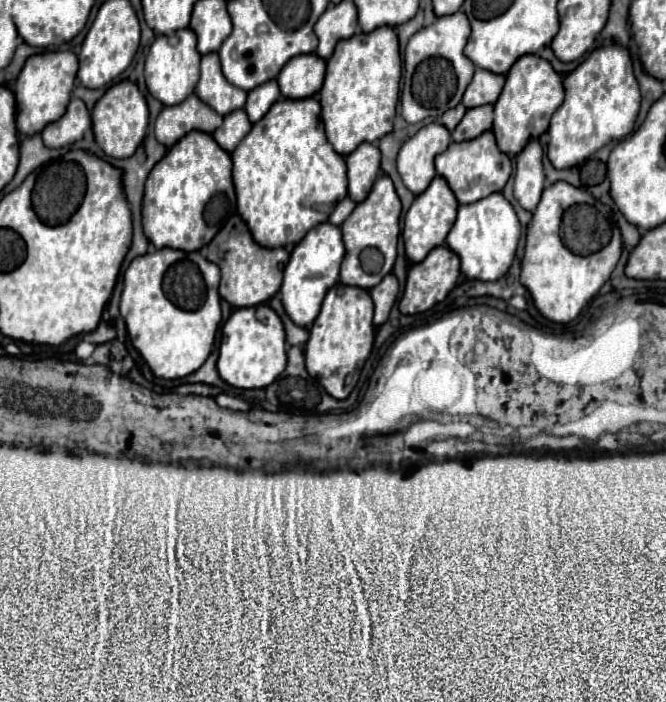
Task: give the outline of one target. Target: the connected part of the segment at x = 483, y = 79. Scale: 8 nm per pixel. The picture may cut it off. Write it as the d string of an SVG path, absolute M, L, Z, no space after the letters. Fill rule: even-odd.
M476 69L464 97L462 103L470 109L470 107L480 107L486 103L496 103L498 93L502 91L506 77L498 75L498 73L490 73L486 69Z

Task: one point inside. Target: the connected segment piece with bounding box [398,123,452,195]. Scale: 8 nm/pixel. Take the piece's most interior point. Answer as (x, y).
(416, 160)

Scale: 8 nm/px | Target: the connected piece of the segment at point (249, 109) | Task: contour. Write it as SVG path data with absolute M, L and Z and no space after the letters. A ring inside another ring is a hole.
M266 81L266 85L258 85L258 89L252 89L248 93L248 99L246 99L246 113L248 113L248 119L254 123L254 121L260 121L266 111L270 109L270 105L274 101L278 101L282 95L280 95L280 87L276 81Z

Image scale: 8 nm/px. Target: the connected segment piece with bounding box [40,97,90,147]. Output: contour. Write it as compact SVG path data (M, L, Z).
M72 97L66 113L42 129L42 141L46 147L64 147L82 139L84 131L90 127L90 111L82 99Z

